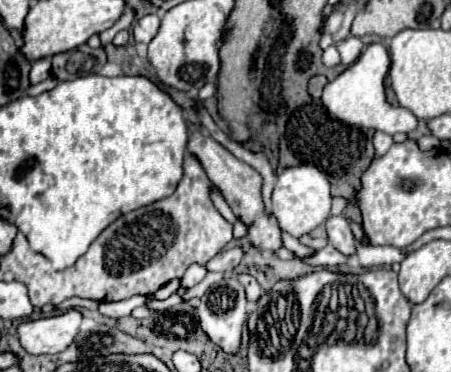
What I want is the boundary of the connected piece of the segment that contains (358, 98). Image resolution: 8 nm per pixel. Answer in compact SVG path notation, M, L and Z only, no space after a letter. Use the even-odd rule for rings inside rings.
M371 43L363 49L361 57L345 69L337 79L325 85L323 89L323 103L337 119L345 121L350 127L361 129L377 129L387 135L395 133L409 133L417 127L417 117L401 107L391 107L385 97L385 77L389 73L389 53L383 43Z

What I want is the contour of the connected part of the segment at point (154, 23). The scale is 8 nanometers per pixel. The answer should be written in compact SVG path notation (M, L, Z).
M145 15L139 21L135 21L135 25L133 25L135 41L137 43L149 43L157 35L159 23L161 23L159 15Z

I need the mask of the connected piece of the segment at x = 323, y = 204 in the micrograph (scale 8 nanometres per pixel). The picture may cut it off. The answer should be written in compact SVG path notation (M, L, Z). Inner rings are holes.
M299 165L285 169L275 183L273 189L273 215L283 231L291 233L293 237L301 237L311 233L315 227L327 221L331 215L331 193L327 177L313 165Z

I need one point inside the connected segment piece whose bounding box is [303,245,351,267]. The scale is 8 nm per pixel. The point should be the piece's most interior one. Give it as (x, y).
(328, 256)

